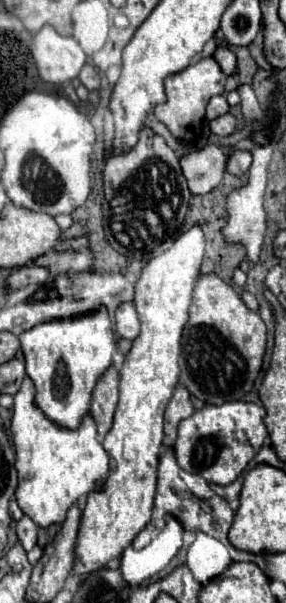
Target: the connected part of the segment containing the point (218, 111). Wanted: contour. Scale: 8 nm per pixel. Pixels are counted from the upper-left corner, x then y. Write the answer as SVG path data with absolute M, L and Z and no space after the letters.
M218 95L218 97L212 97L208 107L206 107L206 119L208 121L214 121L214 117L222 117L228 113L228 103L226 103L226 97L224 95Z

